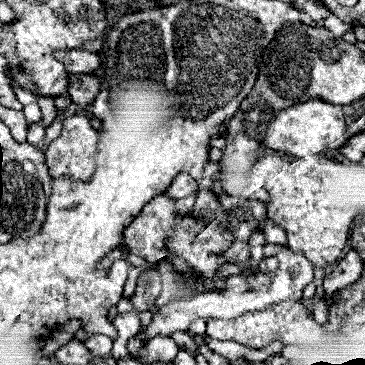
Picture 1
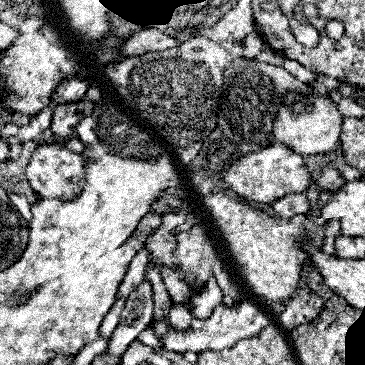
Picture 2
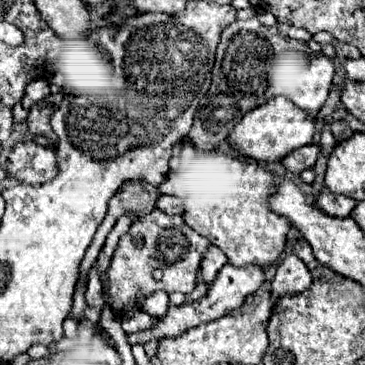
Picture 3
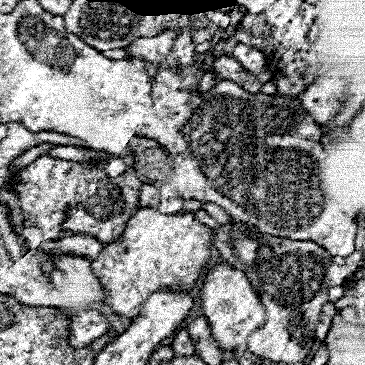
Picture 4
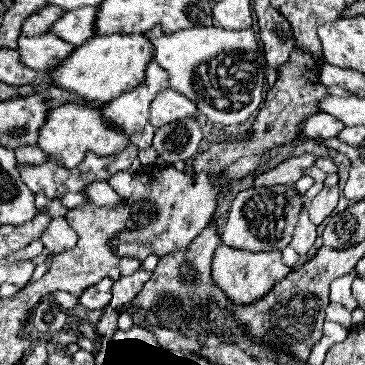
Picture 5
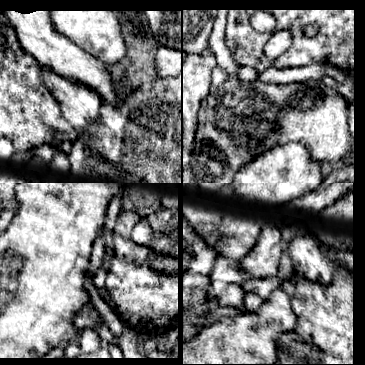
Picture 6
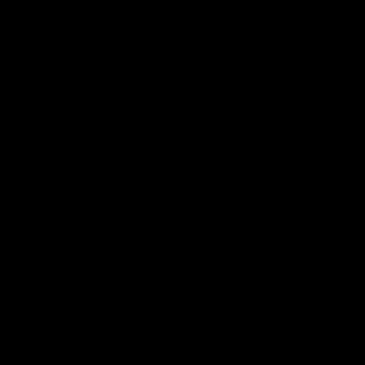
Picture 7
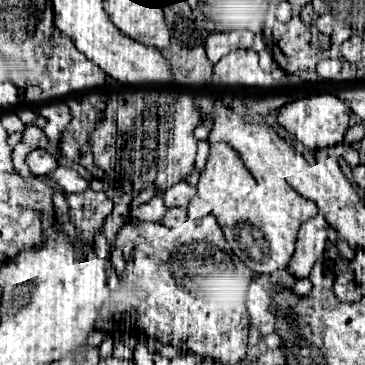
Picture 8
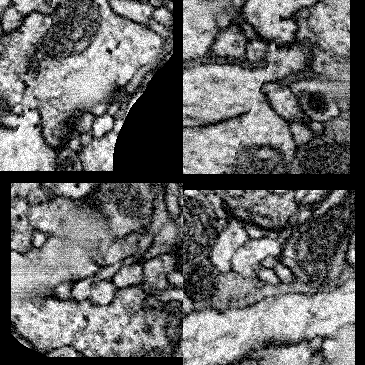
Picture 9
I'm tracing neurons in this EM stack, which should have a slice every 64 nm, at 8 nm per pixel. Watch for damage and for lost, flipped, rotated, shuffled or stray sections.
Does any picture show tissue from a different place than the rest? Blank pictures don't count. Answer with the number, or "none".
5

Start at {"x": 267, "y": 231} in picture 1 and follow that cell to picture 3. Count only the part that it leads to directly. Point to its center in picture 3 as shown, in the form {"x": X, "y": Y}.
{"x": 214, "y": 259}

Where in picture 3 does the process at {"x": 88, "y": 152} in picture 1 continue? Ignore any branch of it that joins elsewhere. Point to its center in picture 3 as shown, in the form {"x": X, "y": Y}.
{"x": 30, "y": 163}

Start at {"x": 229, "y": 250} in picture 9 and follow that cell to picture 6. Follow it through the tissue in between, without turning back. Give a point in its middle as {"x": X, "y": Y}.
{"x": 168, "y": 63}

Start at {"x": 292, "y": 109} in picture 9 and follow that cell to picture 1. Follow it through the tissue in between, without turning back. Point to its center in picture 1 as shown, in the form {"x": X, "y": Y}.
{"x": 280, "y": 278}

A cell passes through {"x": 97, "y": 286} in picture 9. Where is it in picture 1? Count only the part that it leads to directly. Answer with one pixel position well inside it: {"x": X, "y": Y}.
{"x": 18, "y": 126}

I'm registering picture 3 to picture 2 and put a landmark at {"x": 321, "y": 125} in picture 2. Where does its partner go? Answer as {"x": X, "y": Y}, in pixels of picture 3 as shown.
{"x": 310, "y": 77}

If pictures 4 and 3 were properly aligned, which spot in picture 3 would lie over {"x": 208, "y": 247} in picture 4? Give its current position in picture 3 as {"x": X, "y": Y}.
{"x": 219, "y": 147}

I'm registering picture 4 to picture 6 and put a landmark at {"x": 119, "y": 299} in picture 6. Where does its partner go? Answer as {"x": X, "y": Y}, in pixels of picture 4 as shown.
{"x": 33, "y": 165}

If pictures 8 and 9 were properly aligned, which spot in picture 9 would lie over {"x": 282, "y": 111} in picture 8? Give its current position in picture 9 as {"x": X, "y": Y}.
{"x": 348, "y": 267}

